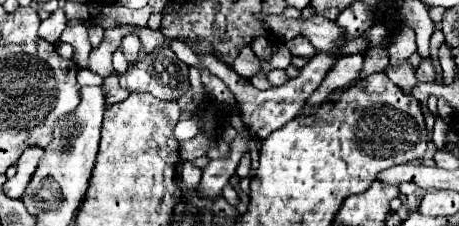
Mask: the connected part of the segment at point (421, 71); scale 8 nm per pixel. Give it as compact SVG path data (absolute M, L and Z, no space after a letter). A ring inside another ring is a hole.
M421 61L419 69L415 71L415 77L417 77L419 83L435 81L435 67L433 67L433 61Z

